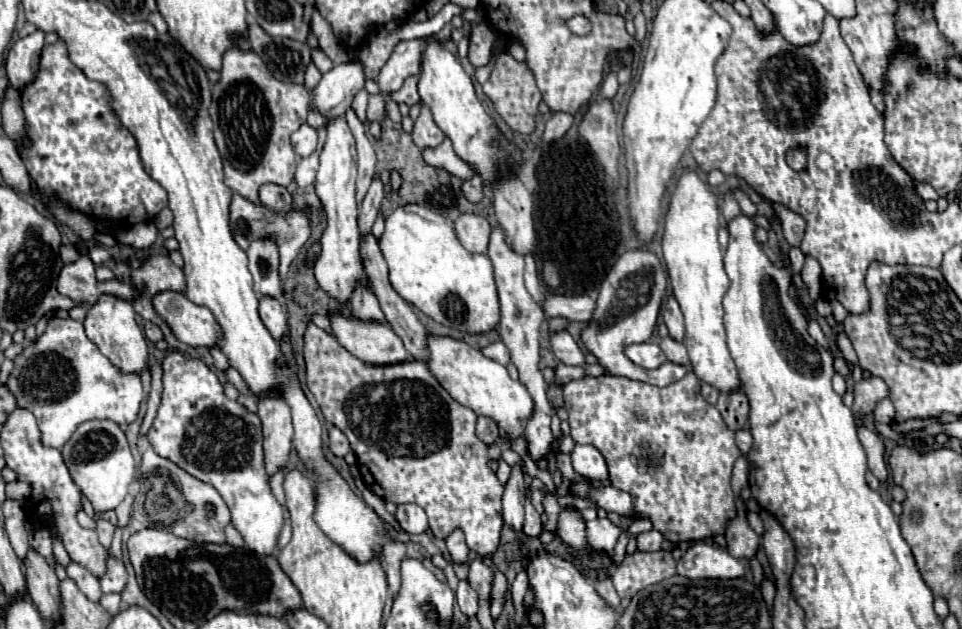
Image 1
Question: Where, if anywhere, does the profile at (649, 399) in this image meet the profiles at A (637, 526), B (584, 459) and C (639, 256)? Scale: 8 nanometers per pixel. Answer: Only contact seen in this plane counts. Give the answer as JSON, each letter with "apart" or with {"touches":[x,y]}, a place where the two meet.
{"A":{"touches":[648,519]},"B":{"touches":[600,453]},"C":{"touches":[646,382]}}

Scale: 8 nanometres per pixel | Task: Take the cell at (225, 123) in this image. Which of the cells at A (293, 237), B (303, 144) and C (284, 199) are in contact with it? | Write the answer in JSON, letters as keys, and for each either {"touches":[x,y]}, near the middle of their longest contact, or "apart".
{"A":{"touches":[247,199]},"B":{"touches":[290,140]},"C":{"touches":[265,185]}}

